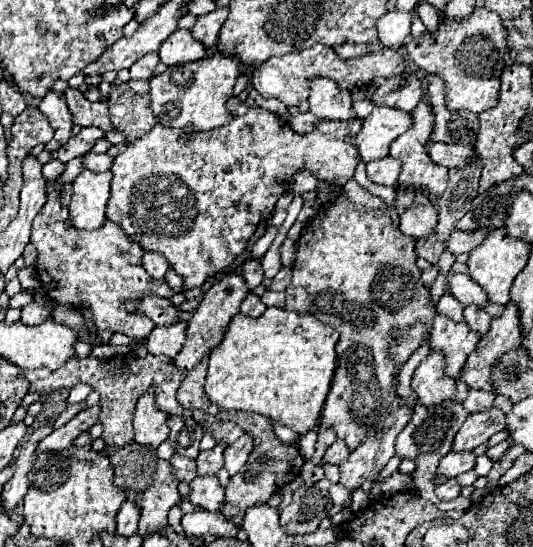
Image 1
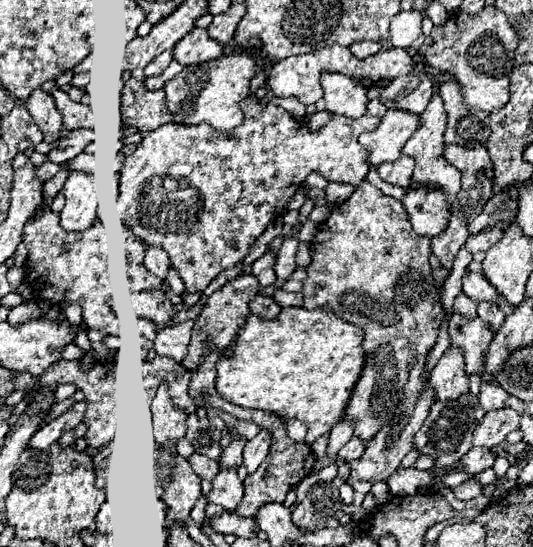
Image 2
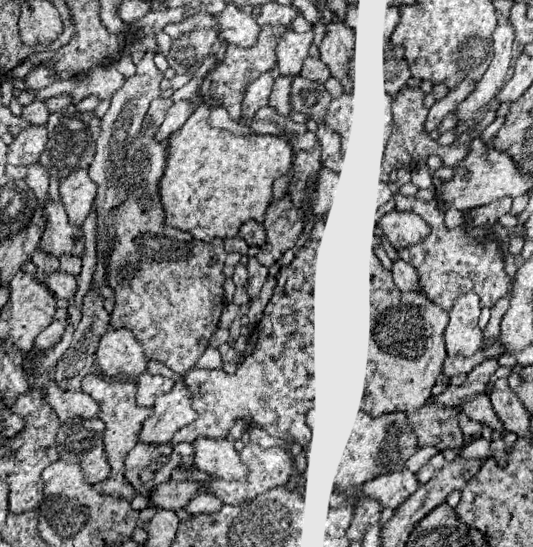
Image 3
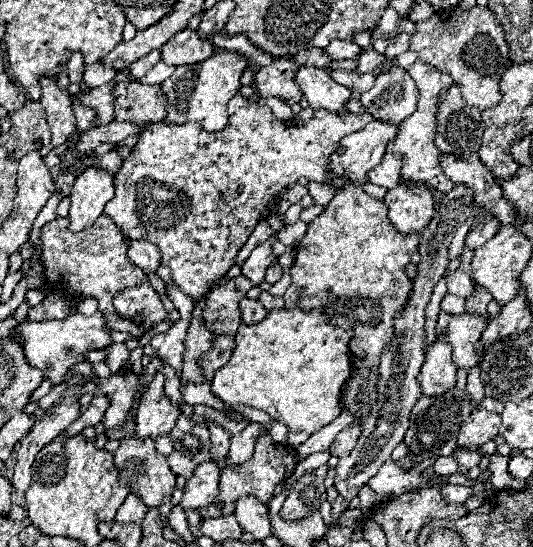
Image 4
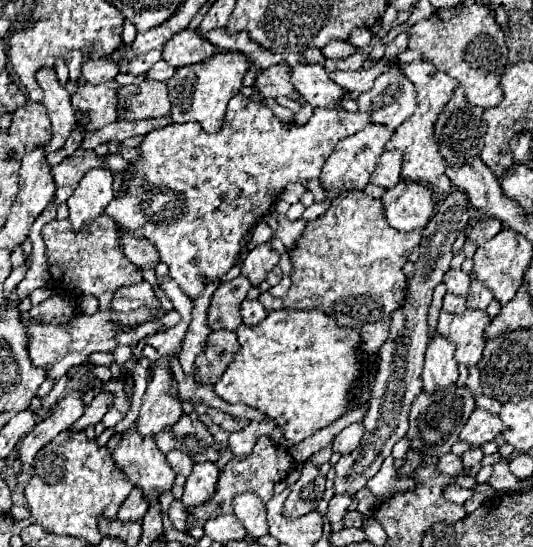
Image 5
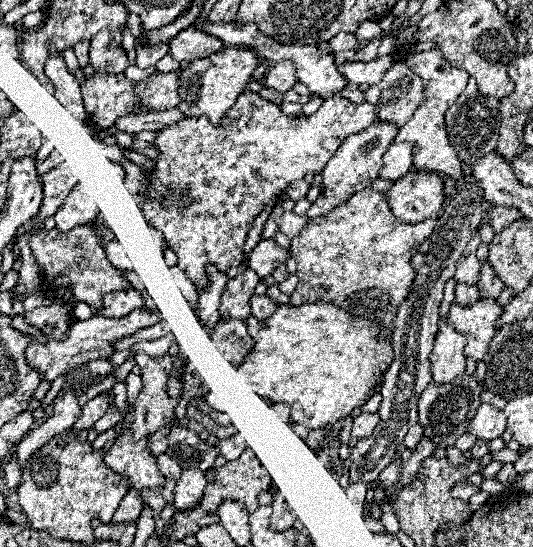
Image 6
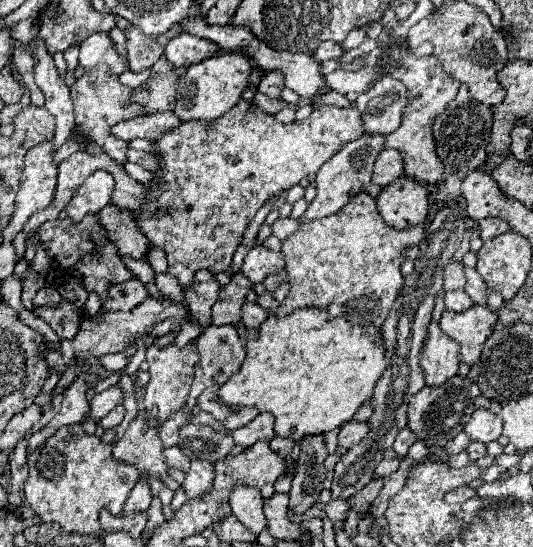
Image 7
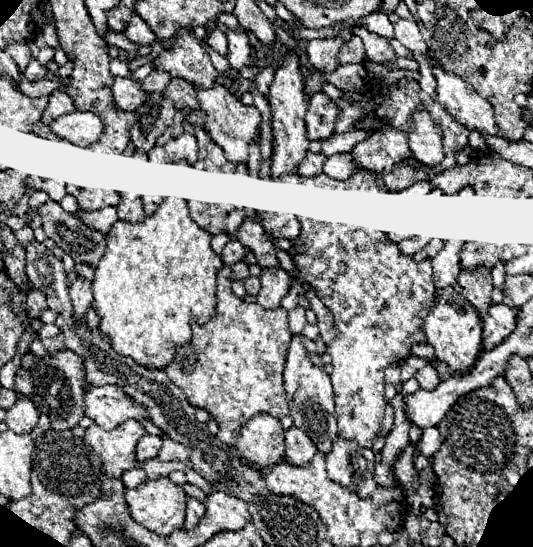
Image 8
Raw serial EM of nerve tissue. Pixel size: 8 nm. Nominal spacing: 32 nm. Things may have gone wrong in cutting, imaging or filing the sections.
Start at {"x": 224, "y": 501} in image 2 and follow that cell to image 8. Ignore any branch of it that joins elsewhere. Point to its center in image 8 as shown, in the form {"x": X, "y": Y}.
{"x": 125, "y": 94}

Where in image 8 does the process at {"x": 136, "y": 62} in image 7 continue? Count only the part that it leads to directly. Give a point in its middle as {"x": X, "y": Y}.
{"x": 518, "y": 289}

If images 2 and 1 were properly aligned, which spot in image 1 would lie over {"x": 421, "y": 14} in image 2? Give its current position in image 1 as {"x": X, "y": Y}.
{"x": 409, "y": 15}

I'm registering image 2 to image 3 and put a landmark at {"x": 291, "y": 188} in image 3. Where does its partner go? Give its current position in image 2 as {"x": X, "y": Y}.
{"x": 216, "y": 350}

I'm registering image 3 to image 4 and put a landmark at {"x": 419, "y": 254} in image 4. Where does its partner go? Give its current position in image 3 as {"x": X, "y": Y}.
{"x": 107, "y": 311}

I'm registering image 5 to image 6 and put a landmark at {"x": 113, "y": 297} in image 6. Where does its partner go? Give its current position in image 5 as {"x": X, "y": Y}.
{"x": 122, "y": 290}

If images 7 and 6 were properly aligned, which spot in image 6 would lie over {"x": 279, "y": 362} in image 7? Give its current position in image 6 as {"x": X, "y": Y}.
{"x": 291, "y": 353}

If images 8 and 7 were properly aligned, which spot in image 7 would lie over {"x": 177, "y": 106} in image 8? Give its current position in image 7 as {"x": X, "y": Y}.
{"x": 184, "y": 426}

